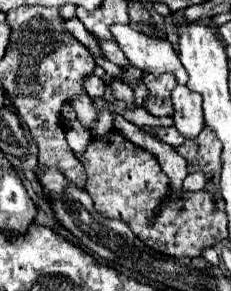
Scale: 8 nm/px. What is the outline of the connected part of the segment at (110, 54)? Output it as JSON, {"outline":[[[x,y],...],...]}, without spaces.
{"outline":[[[96,38],[98,40],[98,44],[100,44],[100,50],[102,50],[102,54],[104,54],[104,58],[106,60],[110,60],[110,62],[114,62],[116,66],[120,66],[120,68],[124,68],[124,66],[128,66],[128,60],[126,60],[126,56],[122,56],[122,52],[120,52],[120,48],[116,46],[116,42],[108,42],[108,40],[100,40],[100,38]]]}

